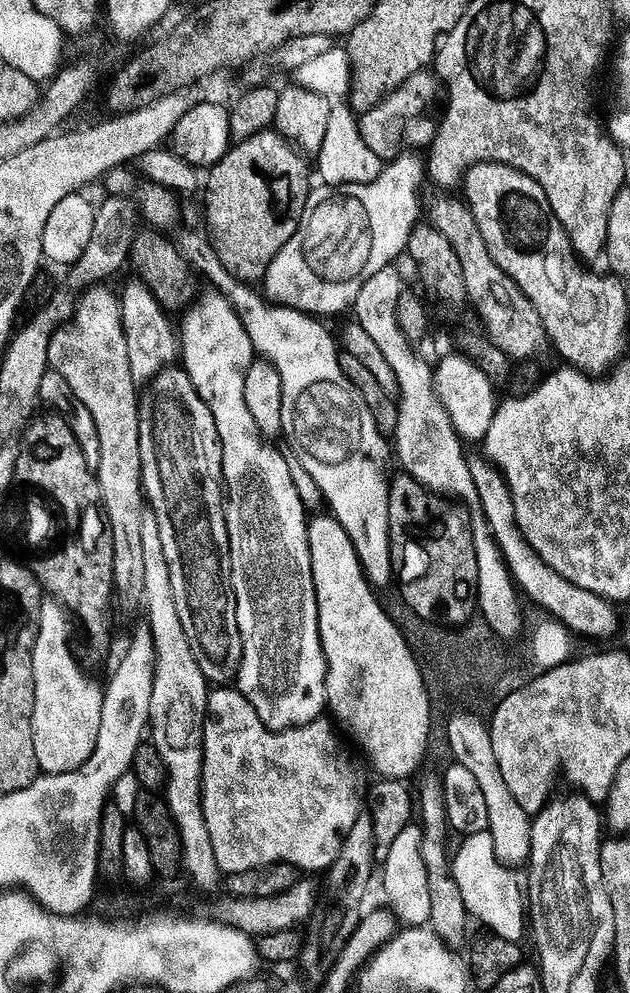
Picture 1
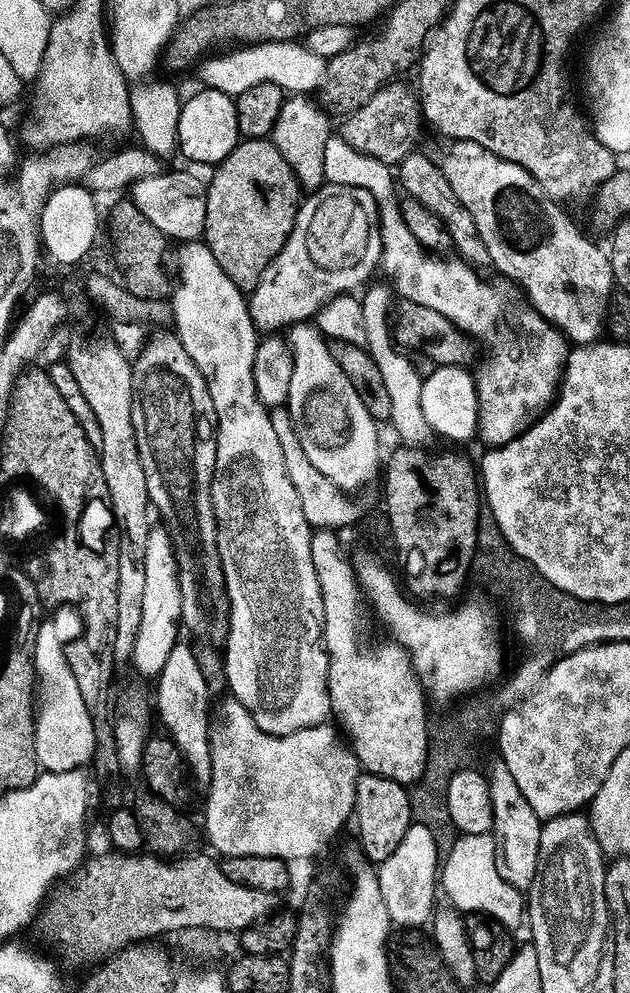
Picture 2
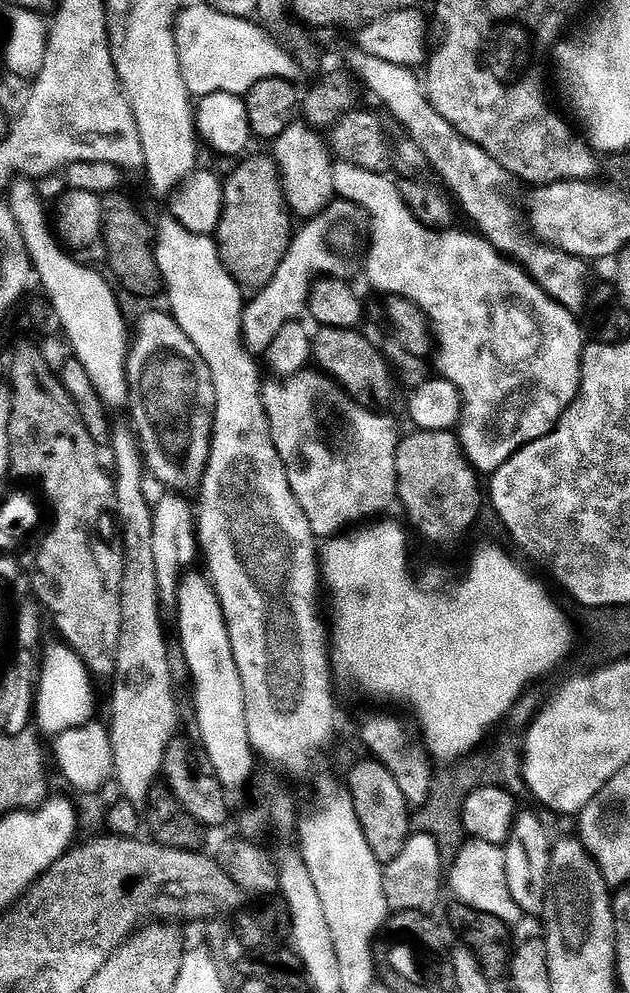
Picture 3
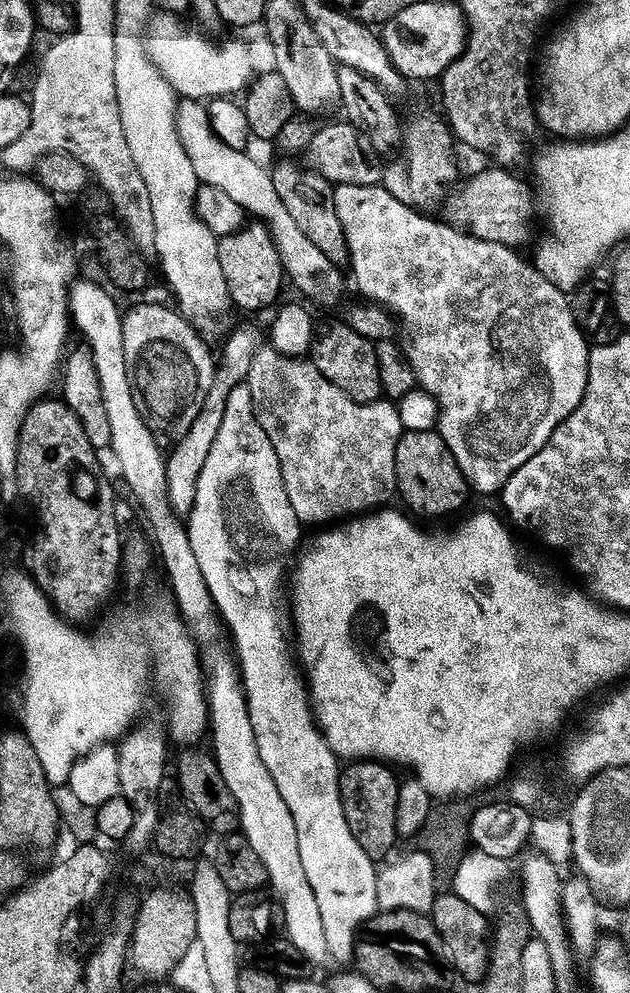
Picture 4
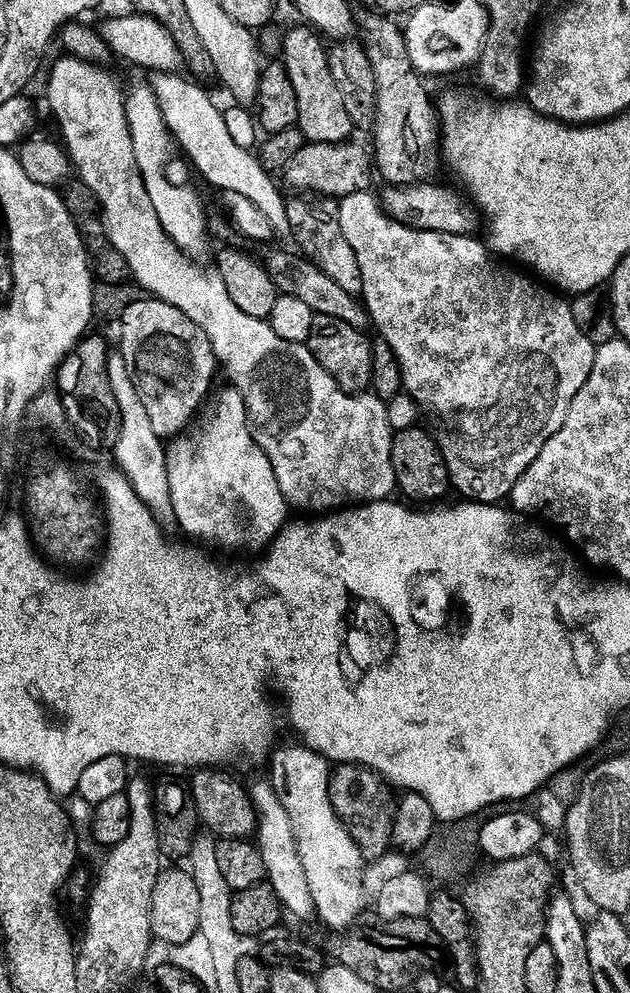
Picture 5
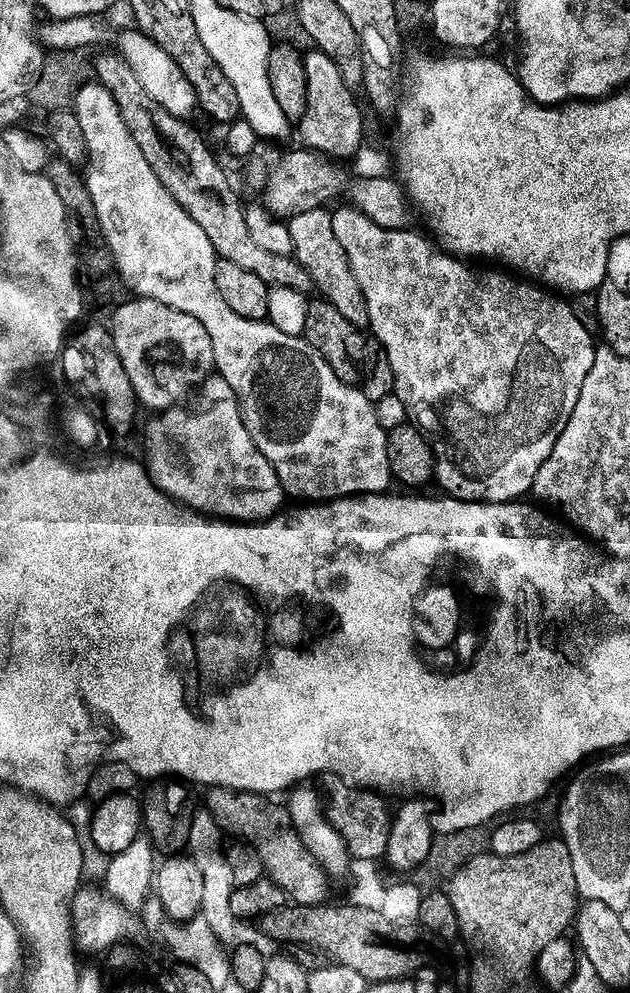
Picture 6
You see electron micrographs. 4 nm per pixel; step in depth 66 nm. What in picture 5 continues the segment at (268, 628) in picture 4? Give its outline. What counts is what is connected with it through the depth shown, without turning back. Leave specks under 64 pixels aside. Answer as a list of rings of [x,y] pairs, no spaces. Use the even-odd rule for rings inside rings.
[[[225,386],[216,396],[216,405],[212,408],[212,417],[205,422],[200,428],[200,433],[196,436],[196,441],[191,444],[188,440],[178,440],[182,438],[172,438],[167,441],[164,457],[166,458],[166,474],[170,482],[170,502],[172,509],[176,515],[175,523],[180,524],[185,534],[193,536],[196,540],[209,540],[212,544],[221,544],[224,548],[260,548],[272,543],[272,539],[279,534],[280,529],[284,527],[286,521],[289,519],[290,505],[284,499],[284,495],[280,492],[278,486],[278,478],[274,478],[274,470],[270,466],[270,458],[266,458],[266,454],[258,446],[258,442],[254,442],[252,437],[252,430],[248,426],[248,415],[246,414],[246,406],[244,399],[238,389]],[[295,743],[271,753],[270,783],[289,815],[298,858],[313,899],[315,919],[320,919],[328,928],[336,928],[332,930],[343,930],[359,917],[356,915],[364,904],[366,861],[360,856],[358,846],[354,846],[354,838],[350,838],[338,814],[334,814],[328,793],[329,761],[303,743]]]

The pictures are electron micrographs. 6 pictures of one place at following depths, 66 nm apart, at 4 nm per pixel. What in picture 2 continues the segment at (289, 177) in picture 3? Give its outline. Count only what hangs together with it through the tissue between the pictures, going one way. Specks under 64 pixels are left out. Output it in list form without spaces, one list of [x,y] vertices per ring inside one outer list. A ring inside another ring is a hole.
[[[304,94],[289,95],[278,114],[278,122],[274,122],[271,142],[296,175],[301,189],[316,190],[325,183],[326,142],[334,135],[331,123],[333,121],[319,103]]]

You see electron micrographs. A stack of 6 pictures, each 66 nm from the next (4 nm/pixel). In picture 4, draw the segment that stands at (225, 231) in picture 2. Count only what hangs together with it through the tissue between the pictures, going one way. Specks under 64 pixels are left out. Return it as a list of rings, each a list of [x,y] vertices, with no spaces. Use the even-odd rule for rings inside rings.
[[[260,222],[251,223],[217,239],[218,266],[222,266],[222,278],[231,303],[244,312],[260,312],[275,302],[280,287],[286,284],[286,275],[267,227]]]

